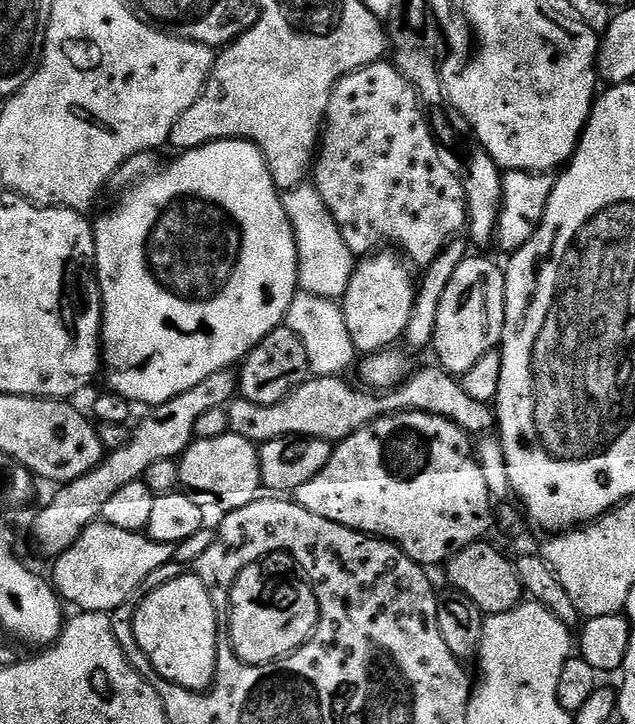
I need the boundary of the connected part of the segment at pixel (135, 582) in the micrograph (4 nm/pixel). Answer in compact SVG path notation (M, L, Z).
M97 522L86 526L82 534L69 546L61 556L55 557L50 575L50 583L56 589L61 601L70 603L80 612L107 612L109 614L125 607L128 599L155 574L172 560L173 545L154 542L144 532L118 530L118 526L110 526Z

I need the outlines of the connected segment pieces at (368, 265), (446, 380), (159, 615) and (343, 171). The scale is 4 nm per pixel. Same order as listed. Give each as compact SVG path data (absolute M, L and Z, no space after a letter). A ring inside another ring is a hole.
M384 250L361 259L353 267L350 286L342 298L346 328L350 330L350 338L360 354L382 352L393 347L396 339L400 340L405 335L414 310L418 288L414 280L412 284L409 265L399 255L391 256L390 253Z
M439 366L413 371L412 375L404 380L398 388L387 390L365 390L363 387L355 388L344 376L316 376L304 381L282 402L277 404L259 404L243 398L233 399L227 405L228 427L238 433L242 438L251 440L259 446L267 444L270 440L283 440L285 438L311 438L313 440L326 440L329 442L342 442L347 436L352 436L359 428L365 428L380 416L393 416L395 412L430 412L453 420L459 428L469 434L476 432L493 431L494 412L489 405L474 402L466 390L462 390L459 379L452 373L444 371Z
M184 574L154 589L133 613L135 637L150 658L153 671L192 691L207 691L216 675L220 638L209 592L209 585L199 576Z
M388 63L366 64L364 67L346 74L334 86L334 90L330 94L328 113L324 115L324 127L322 129L322 139L318 145L318 155L314 161L314 187L318 190L322 202L326 202L328 211L336 219L336 224L342 230L353 257L364 258L377 250L384 250L392 246L388 244L397 244L401 248L399 251L413 265L416 263L420 270L424 270L439 257L440 252L452 240L457 239L465 231L468 223L468 199L464 196L464 187L460 185L460 180L456 177L452 165L448 163L445 153L443 151L440 153L440 148L436 145L435 138L432 137L432 128L428 125L423 110L420 109L422 97L417 92L415 84L408 79L403 71L399 72L394 65Z

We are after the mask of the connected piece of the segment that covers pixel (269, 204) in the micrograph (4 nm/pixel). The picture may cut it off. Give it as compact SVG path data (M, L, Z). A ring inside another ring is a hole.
M215 140L215 142L213 142L213 144L203 144L203 146L201 146L201 148L190 148L190 149L187 149L187 150L184 150L184 151L181 151L181 152L180 152L180 153L179 153L179 155L177 155L177 156L180 156L180 157L178 157L178 158L177 158L177 160L176 160L176 161L174 161L174 162L173 162L173 164L168 164L168 165L166 165L166 166L165 166L165 168L164 168L164 169L162 169L162 170L161 170L161 172L156 172L156 173L154 173L154 174L153 174L153 176L148 176L148 177L146 177L146 178L145 178L145 180L140 180L140 181L138 181L138 182L137 182L137 184L136 184L136 185L134 185L134 186L133 186L133 188L132 188L132 189L130 189L130 190L129 190L129 192L128 192L128 193L126 193L126 194L125 194L125 196L124 196L124 197L122 197L122 198L121 198L121 200L120 200L120 205L118 205L118 206L117 206L117 208L116 208L116 209L114 209L114 210L113 210L113 212L112 212L112 213L110 213L110 214L109 214L109 216L108 216L108 217L106 217L106 218L105 218L105 220L104 220L104 221L102 221L102 222L101 222L101 224L99 224L99 223L97 223L97 224L96 224L96 225L95 225L95 230L96 230L96 258L95 258L95 261L96 261L96 279L97 279L97 280L99 280L99 281L100 281L100 302L101 302L101 304L103 304L103 305L104 305L104 326L103 326L103 329L102 329L102 360L103 360L103 363L104 363L104 364L105 364L105 365L106 365L106 372L107 372L107 368L108 368L108 372L109 372L109 376L108 376L108 385L107 385L107 387L108 387L108 388L109 388L109 389L111 389L111 391L114 391L114 392L117 392L117 393L118 393L118 395L119 395L119 396L125 396L125 397L126 397L126 398L127 398L127 400L130 400L130 401L133 401L133 402L135 402L135 403L136 403L136 404L137 404L137 405L140 405L140 404L148 404L148 405L147 405L147 406L155 406L155 405L157 405L157 404L165 404L165 402L167 402L167 401L168 401L168 400L169 400L169 399L170 399L170 398L174 398L174 397L175 397L175 396L177 396L177 395L178 395L178 394L182 394L182 393L183 393L183 392L185 392L185 391L186 391L186 390L190 390L190 389L191 389L191 388L193 388L193 387L194 387L194 386L198 386L198 385L199 385L199 384L201 384L201 382L202 382L202 381L203 381L203 380L205 380L205 379L206 379L206 378L210 378L210 374L214 374L214 373L215 373L215 372L222 372L222 371L225 371L225 370L228 370L228 369L231 369L231 368L232 368L232 367L233 367L233 366L236 366L236 365L239 365L239 364L240 364L240 363L241 363L241 361L243 361L243 359L244 359L244 357L245 357L245 356L247 356L247 355L248 355L248 353L249 353L249 352L251 352L251 351L252 351L252 349L253 349L253 348L255 348L255 347L256 347L256 345L257 345L257 344L260 344L260 343L261 343L261 342L262 342L262 338L266 338L266 337L267 337L267 336L269 336L269 335L270 335L270 333L272 333L272 332L273 332L273 330L274 330L274 329L276 329L276 328L279 328L279 327L281 327L281 325L283 325L283 324L284 324L284 323L285 323L285 320L286 320L286 317L287 317L287 315L288 315L288 311L289 311L289 310L290 310L290 302L291 302L291 301L292 301L292 299L294 299L294 298L295 298L295 296L296 296L296 293L297 293L297 291L298 291L298 285L299 285L299 282L300 282L300 259L299 259L299 258L298 258L298 250L297 250L297 249L296 249L296 231L294 231L294 229L292 229L292 222L291 222L291 220L290 220L290 218L289 218L289 217L288 217L288 214L287 214L287 212L286 212L286 210L285 210L285 209L284 209L284 201L283 201L283 199L282 199L282 193L281 193L281 191L280 191L280 189L279 189L279 188L277 188L277 187L276 187L276 183L275 183L275 182L274 182L274 178L273 178L273 177L272 177L272 175L271 175L271 174L270 174L270 170L269 170L269 169L268 169L268 163L266 163L266 162L265 162L265 160L264 160L264 155L262 155L262 153L261 153L261 152L260 152L260 150L259 150L259 148L257 148L257 147L256 147L256 145L254 145L254 144L252 144L252 143L250 143L250 141L248 141L248 140Z

